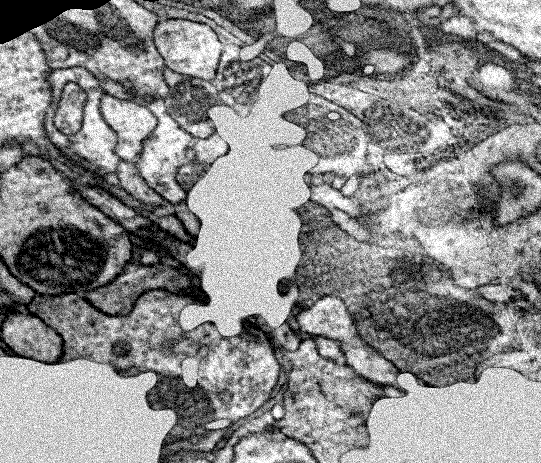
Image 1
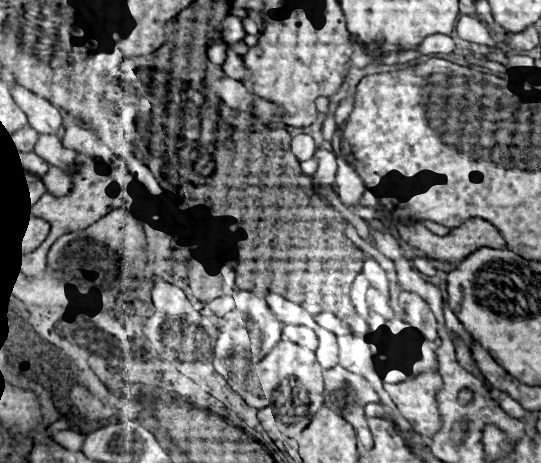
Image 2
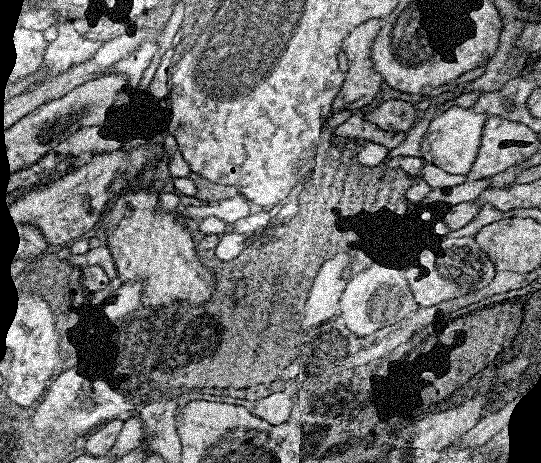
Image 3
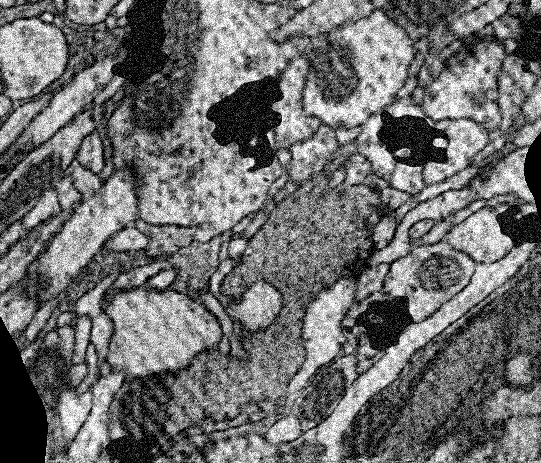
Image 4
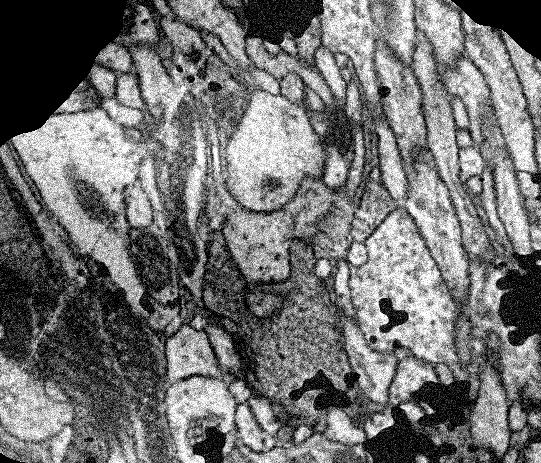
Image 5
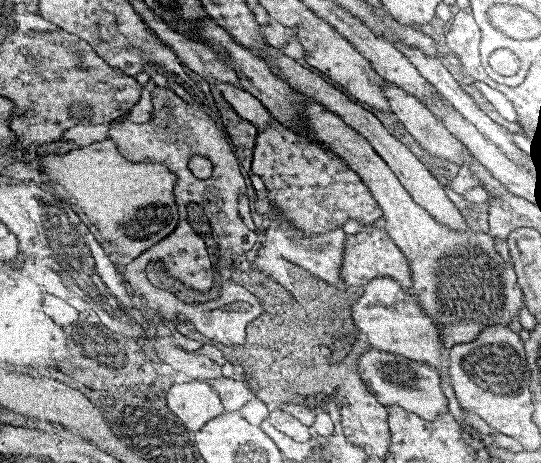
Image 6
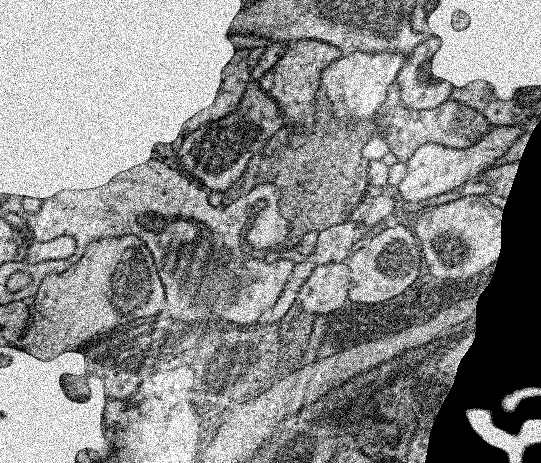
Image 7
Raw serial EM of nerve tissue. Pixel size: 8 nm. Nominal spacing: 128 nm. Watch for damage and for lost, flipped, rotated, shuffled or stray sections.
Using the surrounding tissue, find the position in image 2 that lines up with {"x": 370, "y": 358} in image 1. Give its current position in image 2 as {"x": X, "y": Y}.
{"x": 254, "y": 95}

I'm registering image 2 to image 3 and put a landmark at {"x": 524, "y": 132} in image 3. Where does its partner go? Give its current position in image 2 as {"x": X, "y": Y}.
{"x": 442, "y": 422}

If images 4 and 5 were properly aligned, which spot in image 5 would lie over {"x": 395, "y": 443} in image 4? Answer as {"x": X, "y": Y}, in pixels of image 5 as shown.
{"x": 78, "y": 307}

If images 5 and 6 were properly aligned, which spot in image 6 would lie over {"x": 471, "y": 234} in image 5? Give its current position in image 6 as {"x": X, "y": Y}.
{"x": 331, "y": 100}

